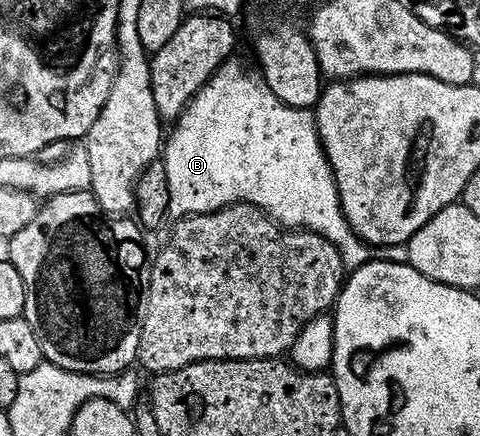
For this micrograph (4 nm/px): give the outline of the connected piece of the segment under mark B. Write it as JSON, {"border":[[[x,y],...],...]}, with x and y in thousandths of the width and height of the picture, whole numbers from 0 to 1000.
{"border":[[[473,142],[448,165],[435,193],[394,232],[392,245],[373,264],[360,287],[363,305],[352,305],[342,330],[342,374],[348,390],[350,427],[354,429],[356,459],[352,493],[363,500],[385,500],[392,495],[423,495],[435,486],[456,486],[479,468],[531,468],[548,486],[560,491],[573,507],[585,509],[604,528],[635,528],[646,537],[667,537],[683,555],[702,560],[717,571],[717,596],[723,608],[744,608],[756,594],[754,578],[744,569],[750,560],[748,544],[740,539],[727,514],[721,509],[721,493],[713,486],[713,447],[704,440],[704,417],[696,401],[696,388],[688,381],[688,362],[679,356],[679,342],[671,317],[663,307],[658,275],[644,255],[604,248],[598,239],[581,232],[565,206],[560,193],[527,183],[521,174],[504,167],[504,156],[490,142]]]}

